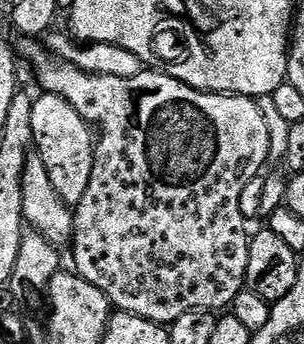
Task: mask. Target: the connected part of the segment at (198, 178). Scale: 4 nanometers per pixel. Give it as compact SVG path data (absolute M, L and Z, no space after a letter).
M35 39L20 40L17 53L31 64L35 77L39 80L43 93L52 93L65 99L91 126L95 142L95 162L89 175L89 187L85 187L85 195L81 195L78 205L74 206L75 230L71 233L69 250L75 260L74 272L83 277L97 291L104 293L116 310L132 313L141 319L149 319L153 323L170 327L181 315L189 315L189 311L226 310L237 299L239 292L247 284L247 264L249 263L249 247L251 237L247 233L248 218L241 215L241 191L245 191L245 183L249 179L260 176L264 172L263 164L268 164L271 155L269 143L269 127L265 127L265 115L261 115L258 100L250 97L237 97L230 93L203 93L200 89L189 87L168 73L144 71L133 75L133 79L117 79L117 75L97 75L78 69L73 63L56 57L46 44Z

